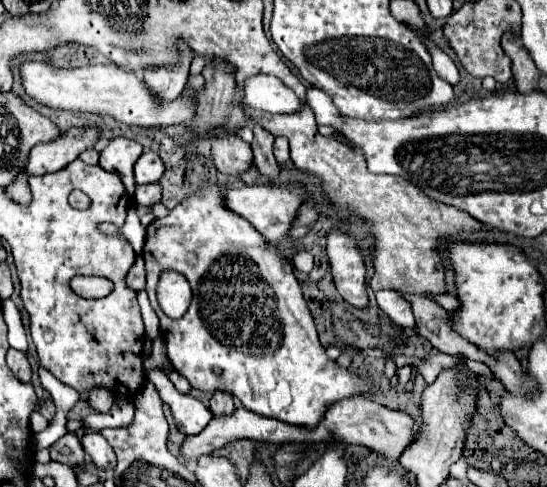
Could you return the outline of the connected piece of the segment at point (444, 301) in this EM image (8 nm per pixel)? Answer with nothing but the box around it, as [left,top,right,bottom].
[427,294,459,310]

